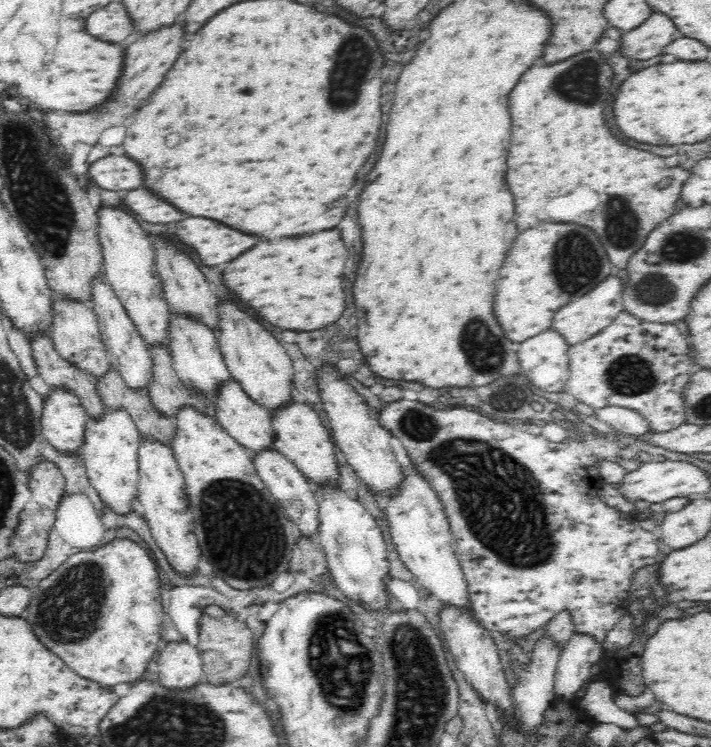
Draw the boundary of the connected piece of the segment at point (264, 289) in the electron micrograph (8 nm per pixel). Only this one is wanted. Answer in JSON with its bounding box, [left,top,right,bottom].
[224,228,350,330]

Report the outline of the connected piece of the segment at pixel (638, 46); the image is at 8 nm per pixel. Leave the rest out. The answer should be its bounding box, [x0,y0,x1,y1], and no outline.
[620,11,679,60]

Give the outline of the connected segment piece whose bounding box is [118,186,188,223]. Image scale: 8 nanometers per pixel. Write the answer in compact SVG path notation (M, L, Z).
M146 186L128 191L127 195L118 201L143 220L152 223L178 222L188 218L186 212L178 210L172 202L160 198L154 190Z

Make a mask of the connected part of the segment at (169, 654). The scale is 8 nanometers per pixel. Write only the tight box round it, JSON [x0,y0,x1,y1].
[155,637,204,688]

